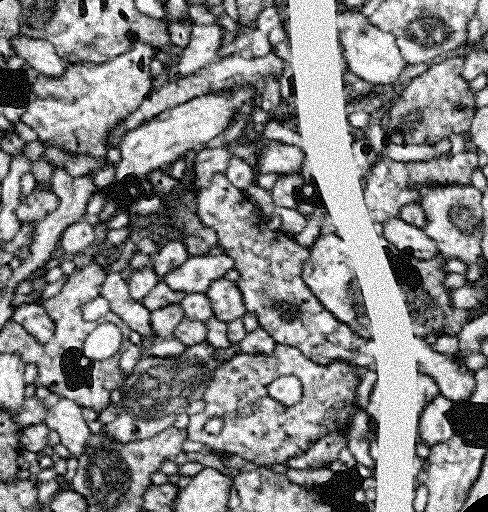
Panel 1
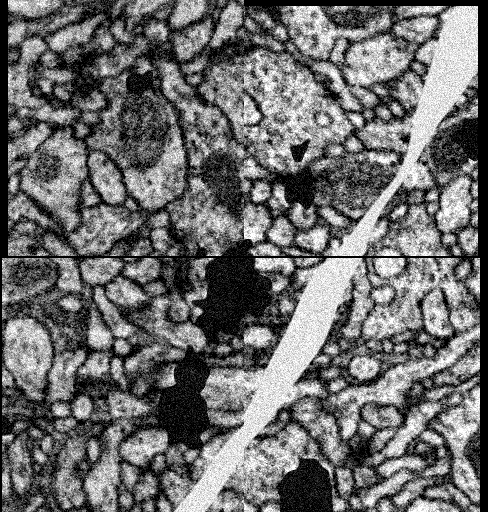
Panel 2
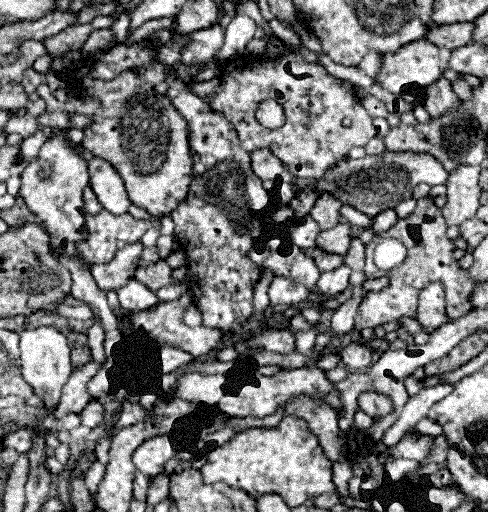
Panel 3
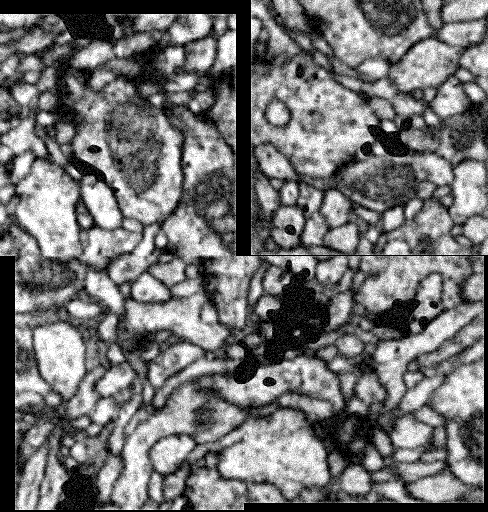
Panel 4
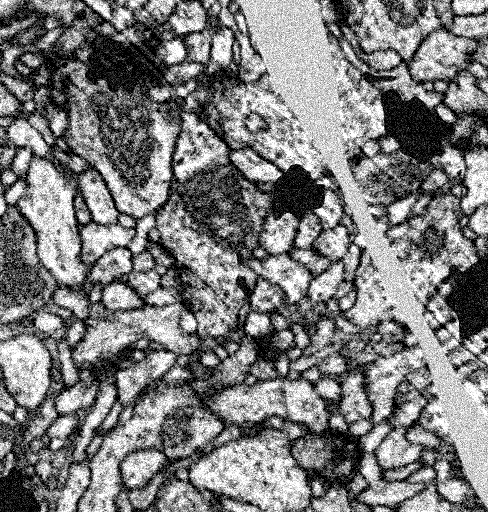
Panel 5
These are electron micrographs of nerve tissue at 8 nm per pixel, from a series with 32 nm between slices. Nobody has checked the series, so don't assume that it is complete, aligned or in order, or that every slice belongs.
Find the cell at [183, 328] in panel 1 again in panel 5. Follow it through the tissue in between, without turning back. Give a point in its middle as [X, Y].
[329, 209]

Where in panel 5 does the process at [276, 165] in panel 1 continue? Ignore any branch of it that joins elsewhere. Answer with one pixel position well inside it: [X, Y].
[118, 297]

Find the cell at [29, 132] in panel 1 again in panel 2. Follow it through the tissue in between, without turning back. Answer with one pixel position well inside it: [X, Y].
[345, 484]

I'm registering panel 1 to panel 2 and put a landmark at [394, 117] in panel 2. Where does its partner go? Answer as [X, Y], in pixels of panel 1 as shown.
[156, 468]

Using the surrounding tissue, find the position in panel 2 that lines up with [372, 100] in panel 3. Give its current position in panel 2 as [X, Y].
[345, 95]

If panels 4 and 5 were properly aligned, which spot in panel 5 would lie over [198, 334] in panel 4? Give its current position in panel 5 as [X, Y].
[175, 342]

